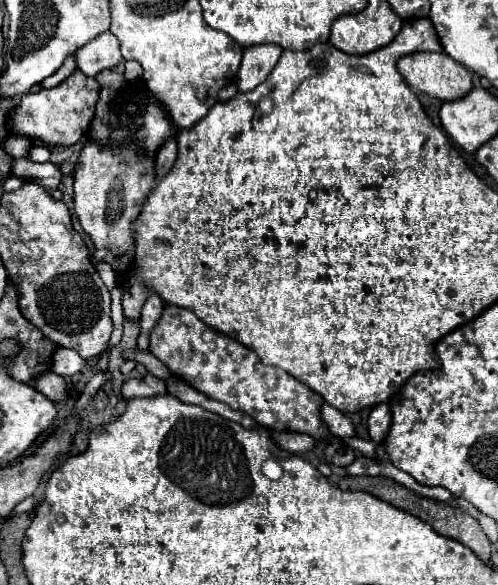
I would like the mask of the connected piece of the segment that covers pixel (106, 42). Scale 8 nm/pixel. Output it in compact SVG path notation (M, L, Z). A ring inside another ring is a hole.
M105 32L103 36L97 36L91 42L87 42L87 46L81 46L75 58L77 70L81 70L87 76L95 76L97 72L113 68L123 60L119 52L119 40L111 32Z

